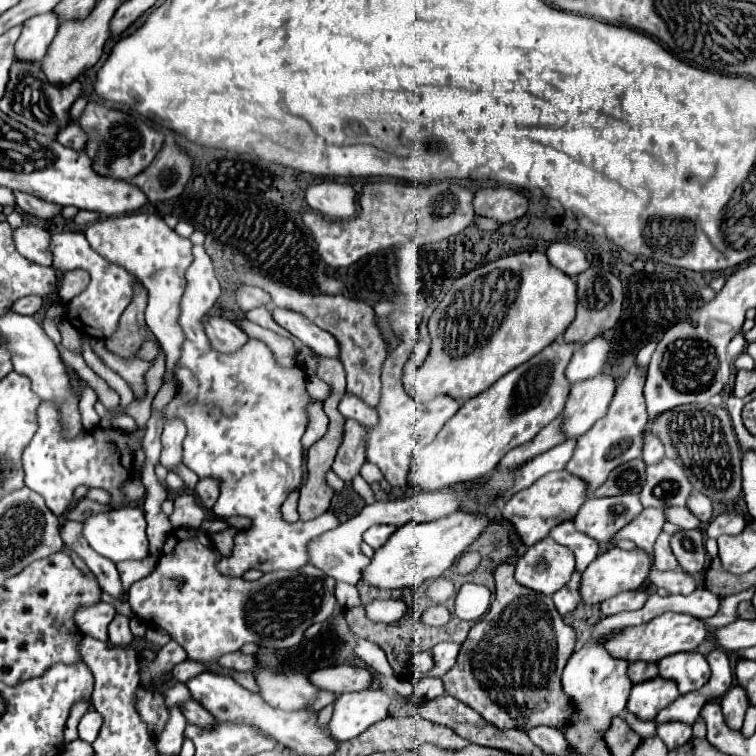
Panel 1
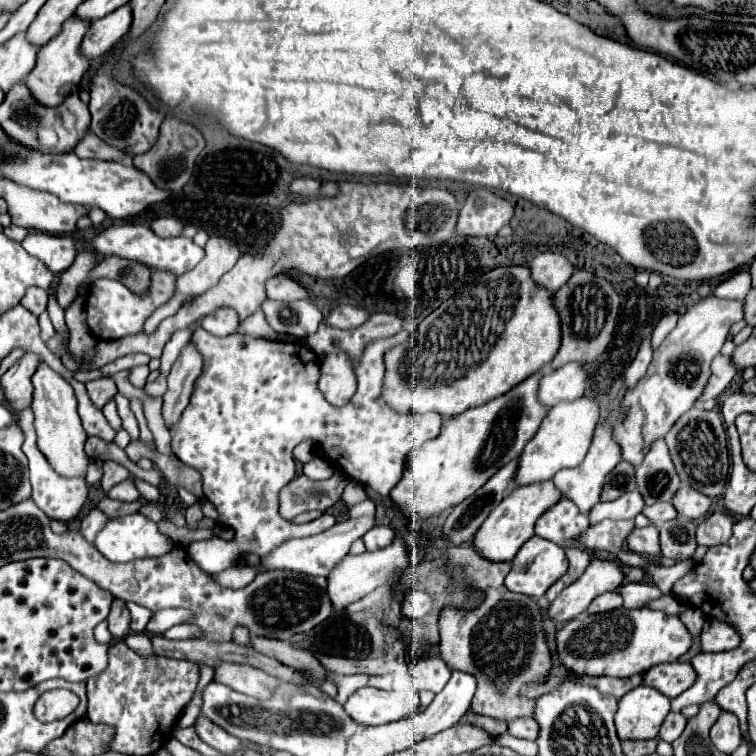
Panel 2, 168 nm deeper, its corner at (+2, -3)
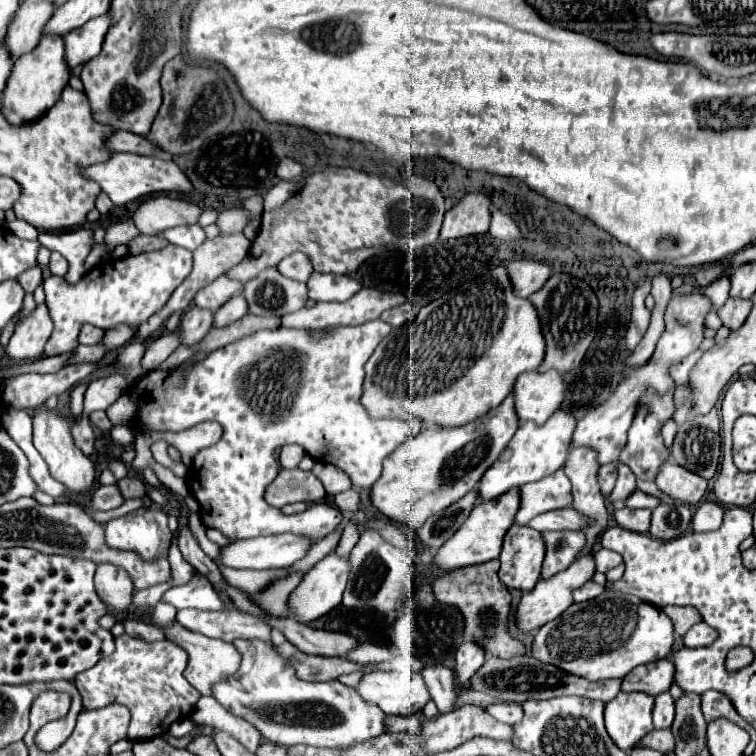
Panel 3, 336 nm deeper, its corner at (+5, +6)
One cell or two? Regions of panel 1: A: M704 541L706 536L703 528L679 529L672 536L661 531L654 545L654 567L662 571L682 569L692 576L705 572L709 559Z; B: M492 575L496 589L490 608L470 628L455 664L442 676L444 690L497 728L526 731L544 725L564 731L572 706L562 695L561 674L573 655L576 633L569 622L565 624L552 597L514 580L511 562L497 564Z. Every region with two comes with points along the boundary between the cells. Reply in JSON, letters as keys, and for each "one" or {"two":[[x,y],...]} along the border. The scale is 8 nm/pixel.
{"A":{"two":[[670,536],[669,549],[680,568]]},"B":"one"}

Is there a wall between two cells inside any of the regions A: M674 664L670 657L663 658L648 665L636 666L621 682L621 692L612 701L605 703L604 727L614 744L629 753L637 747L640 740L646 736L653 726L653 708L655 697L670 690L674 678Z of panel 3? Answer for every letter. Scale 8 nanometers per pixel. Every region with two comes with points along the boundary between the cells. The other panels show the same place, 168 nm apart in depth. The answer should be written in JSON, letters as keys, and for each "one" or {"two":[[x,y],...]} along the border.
{"A":{"two":[[621,691],[641,691],[654,697]]}}

